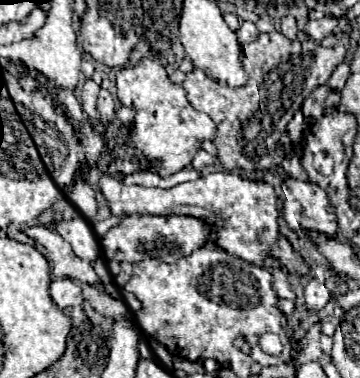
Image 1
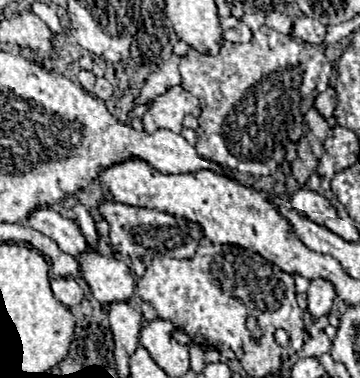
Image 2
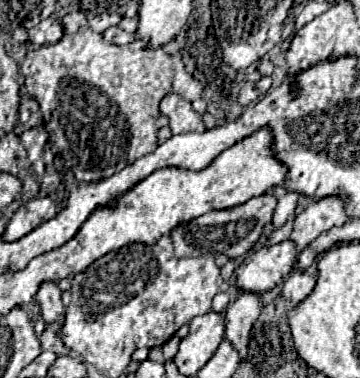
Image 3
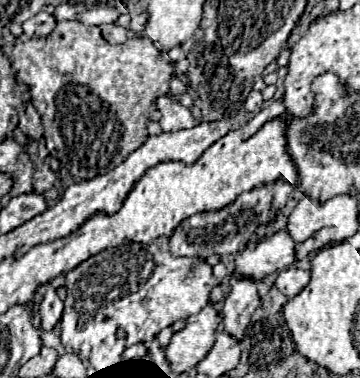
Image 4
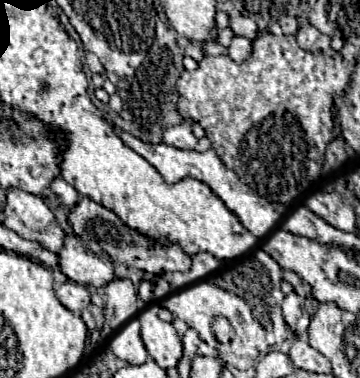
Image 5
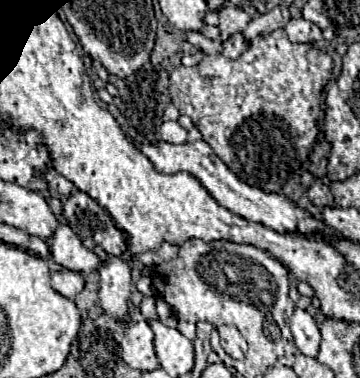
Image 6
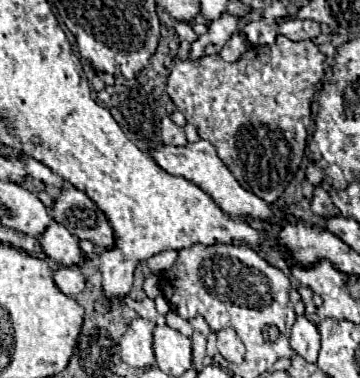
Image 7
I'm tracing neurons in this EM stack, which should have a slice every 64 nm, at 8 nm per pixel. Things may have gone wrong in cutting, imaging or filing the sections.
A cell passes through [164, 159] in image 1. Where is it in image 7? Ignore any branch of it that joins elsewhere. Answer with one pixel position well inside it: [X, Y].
[172, 134]

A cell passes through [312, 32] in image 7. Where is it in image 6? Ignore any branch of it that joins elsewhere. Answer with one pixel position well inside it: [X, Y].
[301, 31]

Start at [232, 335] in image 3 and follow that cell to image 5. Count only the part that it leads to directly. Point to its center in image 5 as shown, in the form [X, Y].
[121, 302]

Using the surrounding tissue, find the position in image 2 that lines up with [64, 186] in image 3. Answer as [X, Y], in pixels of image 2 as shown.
[288, 184]

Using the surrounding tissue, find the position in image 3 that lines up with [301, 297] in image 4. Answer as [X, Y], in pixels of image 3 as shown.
[304, 303]

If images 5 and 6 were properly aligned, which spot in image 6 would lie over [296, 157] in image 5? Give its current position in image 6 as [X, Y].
[286, 142]

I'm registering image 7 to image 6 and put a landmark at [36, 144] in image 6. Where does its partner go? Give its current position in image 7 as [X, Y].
[30, 142]

